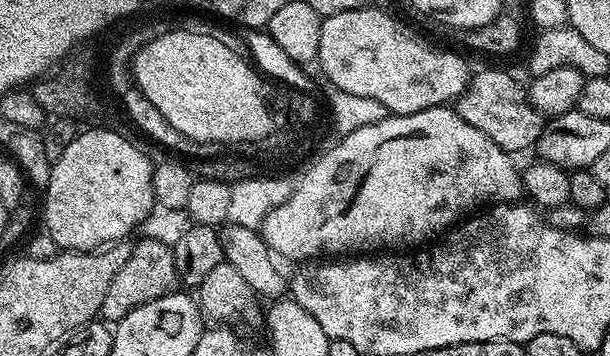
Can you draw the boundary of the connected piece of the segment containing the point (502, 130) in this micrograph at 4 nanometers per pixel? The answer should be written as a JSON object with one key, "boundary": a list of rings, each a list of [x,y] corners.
{"boundary":[[[480,70],[471,75],[468,87],[464,89],[455,103],[456,113],[466,120],[466,124],[478,128],[498,144],[506,153],[519,155],[519,150],[531,151],[542,136],[546,125],[545,115],[539,114],[530,104],[528,91],[523,85],[519,86],[504,70]]]}

